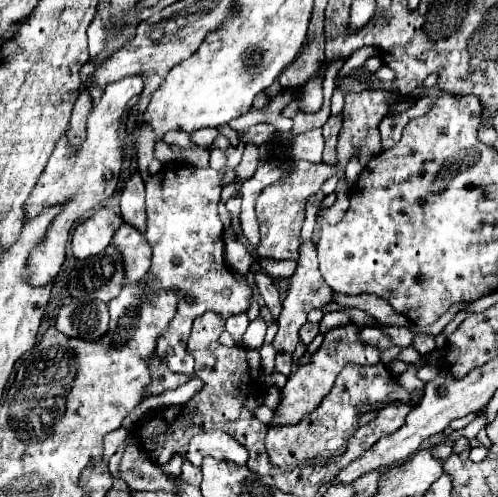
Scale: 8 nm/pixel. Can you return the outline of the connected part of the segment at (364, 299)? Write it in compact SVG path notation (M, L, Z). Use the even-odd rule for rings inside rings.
M334 293L334 303L340 307L356 307L366 313L370 313L378 323L384 325L396 325L396 327L408 327L408 319L402 317L398 311L394 311L384 299L376 295L342 295Z

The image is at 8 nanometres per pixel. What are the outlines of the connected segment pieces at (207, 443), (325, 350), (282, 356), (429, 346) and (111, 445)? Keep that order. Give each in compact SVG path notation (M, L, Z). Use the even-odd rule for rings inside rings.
M218 429L194 435L186 451L186 461L190 461L192 465L200 465L202 459L208 455L216 459L232 461L236 465L244 465L248 459L248 451L242 449L242 445L234 441L230 435Z
M346 325L346 327L338 327L332 329L324 335L324 341L320 345L320 349L316 353L312 353L310 361L306 365L300 365L286 381L282 395L280 395L280 403L276 407L276 419L272 421L272 425L292 425L298 423L302 419L302 415L314 411L322 397L332 389L334 379L338 377L338 373L344 369L344 365L348 363L356 363L356 365L374 365L380 361L380 353L378 349L370 347L370 345L362 345L358 341L356 335L358 327L356 325Z
M278 351L276 353L276 369L282 373L282 375L290 375L292 373L292 353L288 351Z
M418 337L416 341L414 341L414 349L416 351L420 351L422 355L424 353L430 353L430 351L434 351L436 349L436 343L434 343L434 337Z
M121 427L115 431L108 433L104 437L103 458L106 463L108 463L109 458L117 452L119 446L124 443L129 434L129 430Z

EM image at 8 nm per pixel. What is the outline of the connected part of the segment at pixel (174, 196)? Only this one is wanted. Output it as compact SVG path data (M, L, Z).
M180 161L166 165L158 175L150 175L146 181L146 239L152 247L150 271L160 280L162 289L176 289L180 297L178 311L156 345L158 357L162 357L162 363L172 373L194 373L194 361L186 349L186 341L192 321L198 315L214 311L226 319L246 311L252 295L246 281L236 281L230 275L228 263L224 263L224 229L218 217L220 179L220 173L210 167Z

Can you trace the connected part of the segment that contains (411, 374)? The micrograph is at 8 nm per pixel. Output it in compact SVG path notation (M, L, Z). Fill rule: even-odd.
M412 365L412 367L410 367L406 373L402 373L400 377L396 377L398 385L400 385L400 387L404 387L404 389L408 391L408 395L412 395L414 391L424 389L424 385L426 385L424 381L420 381L420 379L416 377L416 371L418 371L418 369Z

